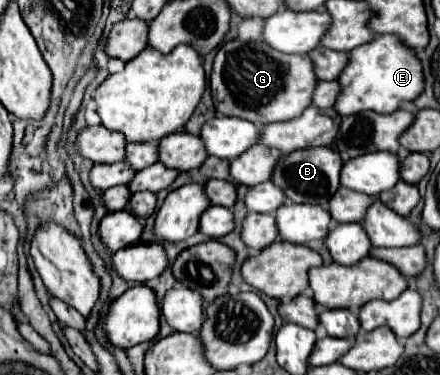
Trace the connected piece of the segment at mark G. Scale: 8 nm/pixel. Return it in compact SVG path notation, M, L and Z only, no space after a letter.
M239 38L225 42L213 62L211 92L217 114L237 116L257 126L271 122L293 120L311 106L319 78L313 72L313 62L303 54L285 54L269 48L263 40L241 42Z

